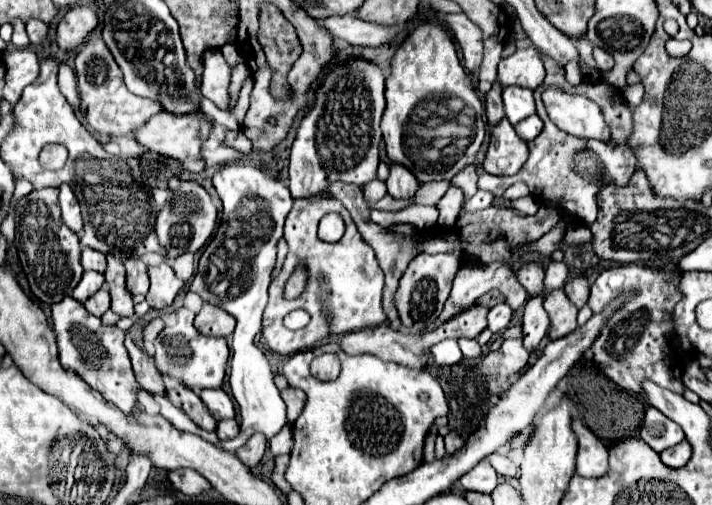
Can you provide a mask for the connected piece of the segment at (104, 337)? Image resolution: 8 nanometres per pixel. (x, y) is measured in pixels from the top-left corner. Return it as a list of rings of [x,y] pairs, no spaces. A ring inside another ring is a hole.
[[[71,295],[51,305],[51,319],[57,335],[61,363],[79,373],[81,379],[95,387],[95,391],[99,391],[107,401],[117,405],[123,413],[131,413],[137,407],[137,393],[141,387],[135,383],[129,353],[123,345],[125,333],[119,331],[115,325],[105,327],[99,317],[91,315],[83,307],[83,303],[75,301]]]

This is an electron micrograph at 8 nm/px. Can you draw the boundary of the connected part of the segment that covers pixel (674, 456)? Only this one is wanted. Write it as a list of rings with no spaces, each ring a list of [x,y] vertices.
[[[687,441],[677,443],[675,447],[669,447],[661,453],[661,459],[669,467],[683,467],[691,459],[691,445]]]

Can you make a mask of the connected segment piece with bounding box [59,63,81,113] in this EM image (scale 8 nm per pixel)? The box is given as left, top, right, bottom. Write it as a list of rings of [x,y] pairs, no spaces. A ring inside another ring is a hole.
[[[59,63],[59,89],[67,97],[67,101],[73,105],[73,109],[77,113],[81,113],[81,103],[79,103],[75,73],[73,73],[73,69],[67,63]]]

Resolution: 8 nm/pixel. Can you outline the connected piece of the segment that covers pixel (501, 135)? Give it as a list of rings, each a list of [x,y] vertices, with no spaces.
[[[503,117],[491,131],[483,169],[491,175],[515,175],[527,161],[527,143],[517,137],[513,125]]]

